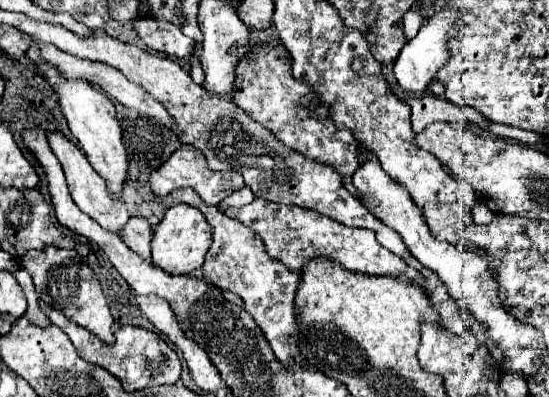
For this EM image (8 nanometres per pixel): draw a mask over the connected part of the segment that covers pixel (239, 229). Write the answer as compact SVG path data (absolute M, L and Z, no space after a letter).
M177 190L171 192L167 198L157 198L163 206L173 206L173 204L191 204L203 212L207 222L213 228L213 244L207 252L205 264L201 266L201 274L207 282L221 290L235 292L237 296L243 298L245 310L253 316L261 332L265 334L267 342L271 344L275 356L283 366L307 366L307 360L303 360L297 336L289 334L289 328L299 328L299 314L293 308L297 288L301 284L301 274L289 272L281 262L271 260L265 252L265 246L261 238L241 222L221 214L215 206L205 206L205 202L193 192L193 190Z

